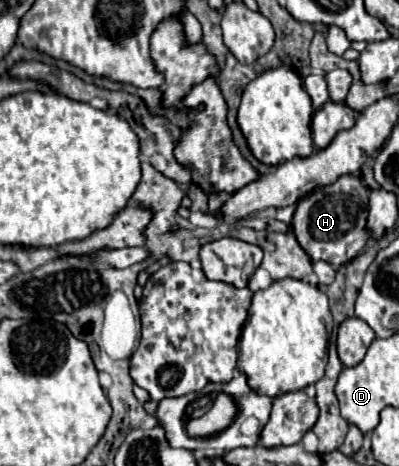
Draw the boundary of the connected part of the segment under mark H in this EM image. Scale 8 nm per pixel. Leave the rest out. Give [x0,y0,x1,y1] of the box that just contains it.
[292,175,370,269]

